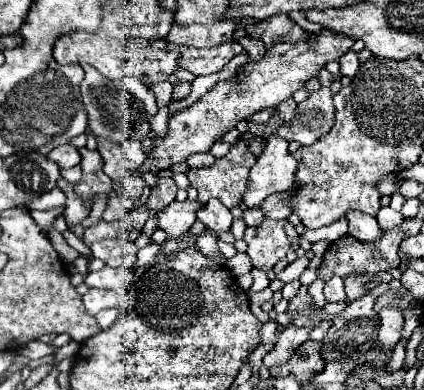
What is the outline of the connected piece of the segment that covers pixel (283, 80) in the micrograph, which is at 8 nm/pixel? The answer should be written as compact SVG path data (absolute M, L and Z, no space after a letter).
M310 33L306 43L278 43L266 51L266 55L256 63L244 63L240 71L232 79L218 81L206 95L202 95L194 105L170 113L168 131L162 137L152 139L152 149L146 155L144 165L138 169L144 173L160 173L170 169L174 163L184 163L194 153L208 153L210 147L220 141L230 129L234 129L240 121L250 119L256 111L276 107L294 91L304 87L306 81L316 77L320 69L330 61L338 61L344 53L348 53L354 45L354 39L335 33Z

